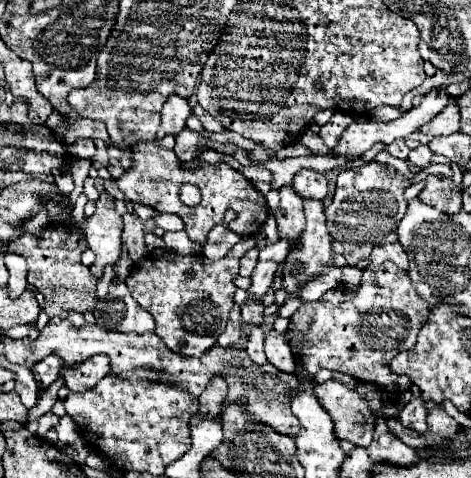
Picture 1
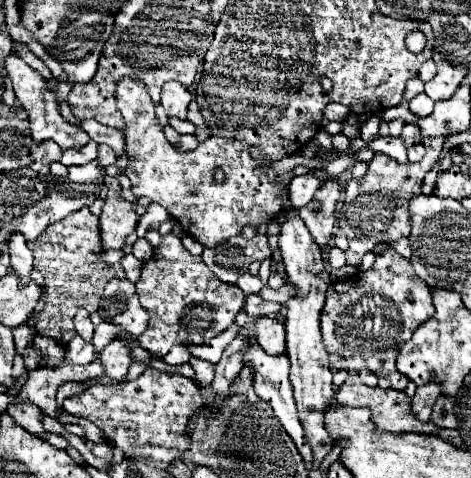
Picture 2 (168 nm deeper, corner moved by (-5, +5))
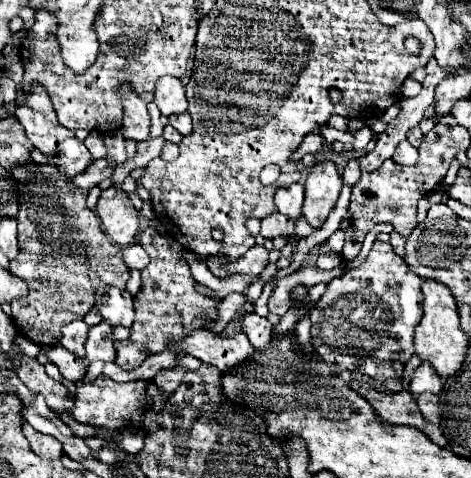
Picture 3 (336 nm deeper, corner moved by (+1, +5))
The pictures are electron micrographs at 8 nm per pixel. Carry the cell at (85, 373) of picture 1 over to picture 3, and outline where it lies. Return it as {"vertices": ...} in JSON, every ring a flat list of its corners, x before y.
{"vertices":[[131,343,131,345,123,345,121,349,117,349,117,357,115,357,115,365,119,365,125,371,135,369,137,365,141,365,147,357,147,349,143,345]]}

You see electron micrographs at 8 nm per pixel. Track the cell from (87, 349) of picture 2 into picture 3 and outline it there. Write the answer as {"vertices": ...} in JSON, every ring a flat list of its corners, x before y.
{"vertices":[[101,321,99,325,89,327,89,337,85,343,85,357,81,361,113,361,115,359,115,349,113,349,113,339,111,339,111,325]]}

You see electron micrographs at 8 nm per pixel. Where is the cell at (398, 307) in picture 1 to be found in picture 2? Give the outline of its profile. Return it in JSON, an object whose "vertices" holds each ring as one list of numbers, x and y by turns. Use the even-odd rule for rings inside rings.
{"vertices":[[395,249,377,255,373,267,347,281,331,285,321,313,323,345,329,351,331,371,371,371,391,381,397,391,407,389,407,379,395,369,395,349,411,339,413,331,433,315,431,289,419,279,411,263],[347,285,347,289,345,289]]}

